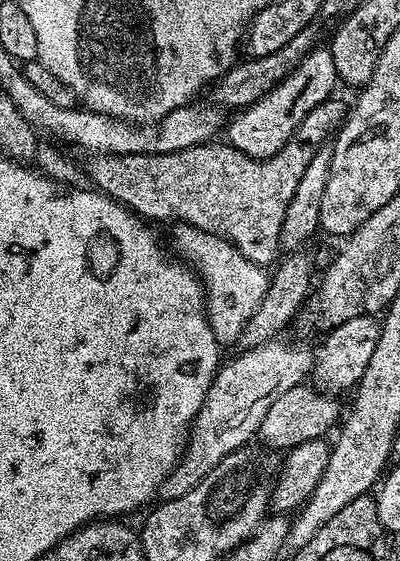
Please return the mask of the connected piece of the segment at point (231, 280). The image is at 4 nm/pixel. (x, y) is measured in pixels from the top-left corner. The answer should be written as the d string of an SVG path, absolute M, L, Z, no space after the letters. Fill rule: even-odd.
M179 223L174 232L177 255L198 273L206 293L206 306L212 330L218 334L219 345L237 345L244 326L264 302L268 294L270 276L263 265L252 262L240 254L240 250L220 236L213 236L191 224Z

